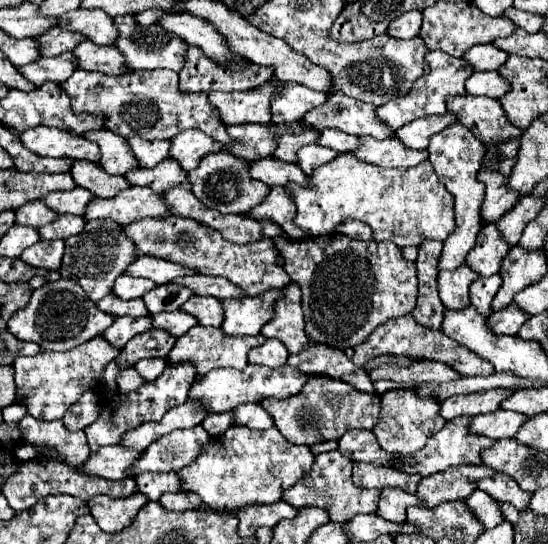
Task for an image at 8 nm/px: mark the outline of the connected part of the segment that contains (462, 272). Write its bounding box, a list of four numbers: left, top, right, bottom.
[438,265,478,311]

